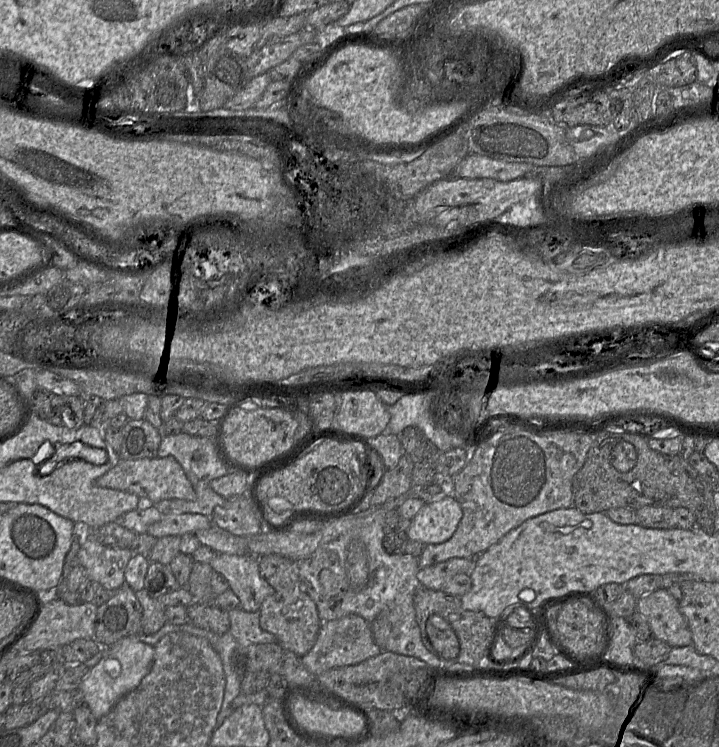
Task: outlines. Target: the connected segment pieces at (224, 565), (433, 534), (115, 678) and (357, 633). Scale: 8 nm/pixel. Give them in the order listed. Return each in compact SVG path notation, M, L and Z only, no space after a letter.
M217 553L209 563L215 572L226 578L239 598L241 608L248 612L259 611L264 599L275 592L260 573L259 557Z
M452 494L426 502L411 519L408 539L425 545L445 542L456 531L462 516L462 507Z
M137 635L123 638L104 649L101 660L92 668L81 682L79 689L84 696L84 704L99 720L126 694L138 687L150 672L154 660L154 646L144 643Z
M357 614L322 621L313 647L302 656L302 662L313 676L336 667L360 663L381 653L380 647L373 639L371 624Z

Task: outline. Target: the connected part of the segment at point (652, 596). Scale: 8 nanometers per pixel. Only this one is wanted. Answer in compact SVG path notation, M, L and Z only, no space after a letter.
M659 588L637 598L636 610L646 619L652 637L671 647L693 645L692 633L680 610L679 601L667 588Z

